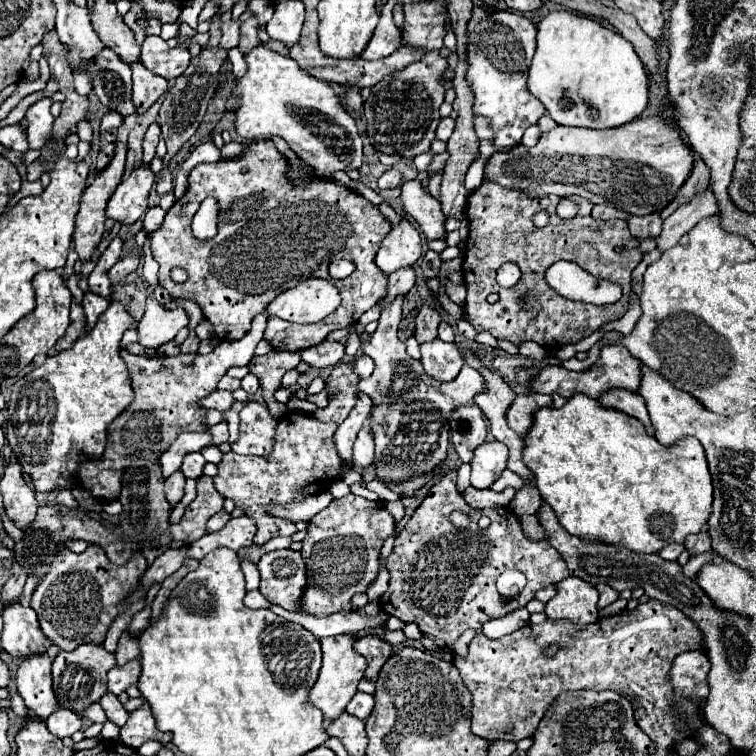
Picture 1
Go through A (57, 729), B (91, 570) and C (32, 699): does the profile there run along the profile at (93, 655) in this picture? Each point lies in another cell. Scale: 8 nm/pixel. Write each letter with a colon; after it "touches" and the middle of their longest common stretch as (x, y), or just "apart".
A: touches (69, 709)
B: touches (81, 644)
C: touches (51, 685)

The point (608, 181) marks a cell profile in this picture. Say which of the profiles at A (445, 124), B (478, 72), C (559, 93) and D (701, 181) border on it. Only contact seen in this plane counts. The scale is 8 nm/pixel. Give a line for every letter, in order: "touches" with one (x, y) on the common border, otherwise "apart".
A: apart
B: touches (510, 148)
C: touches (597, 128)
D: touches (683, 182)

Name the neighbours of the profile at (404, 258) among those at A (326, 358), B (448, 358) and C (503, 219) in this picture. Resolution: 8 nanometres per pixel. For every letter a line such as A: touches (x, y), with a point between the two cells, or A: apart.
A: apart
B: apart
C: apart

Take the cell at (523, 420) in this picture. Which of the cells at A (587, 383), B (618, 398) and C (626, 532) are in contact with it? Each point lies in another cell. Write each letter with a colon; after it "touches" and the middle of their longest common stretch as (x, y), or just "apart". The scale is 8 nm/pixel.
A: touches (539, 392)
B: apart
C: touches (531, 417)

